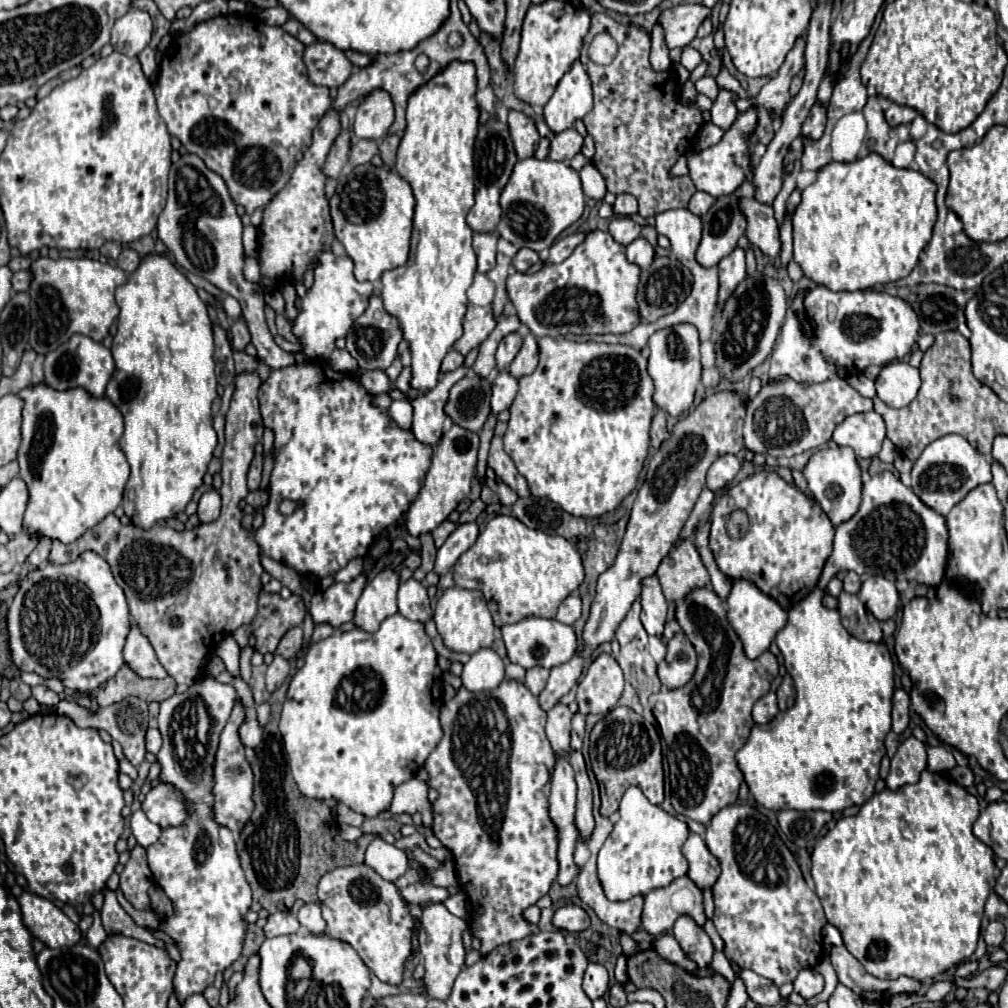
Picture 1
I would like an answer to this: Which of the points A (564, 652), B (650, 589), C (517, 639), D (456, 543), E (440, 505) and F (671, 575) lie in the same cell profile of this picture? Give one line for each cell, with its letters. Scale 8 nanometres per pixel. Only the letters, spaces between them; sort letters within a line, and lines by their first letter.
A C
B
D
E
F

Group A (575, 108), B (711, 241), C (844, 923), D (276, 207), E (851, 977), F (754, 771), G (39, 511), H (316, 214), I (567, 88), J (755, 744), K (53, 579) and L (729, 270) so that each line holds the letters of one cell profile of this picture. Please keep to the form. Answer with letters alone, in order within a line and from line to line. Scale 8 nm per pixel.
A I
B
C
D H
E
F J
G
K
L

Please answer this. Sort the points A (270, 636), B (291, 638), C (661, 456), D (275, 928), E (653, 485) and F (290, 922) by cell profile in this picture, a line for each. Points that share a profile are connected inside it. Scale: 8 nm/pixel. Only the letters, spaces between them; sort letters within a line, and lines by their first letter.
A
B
C E
D F

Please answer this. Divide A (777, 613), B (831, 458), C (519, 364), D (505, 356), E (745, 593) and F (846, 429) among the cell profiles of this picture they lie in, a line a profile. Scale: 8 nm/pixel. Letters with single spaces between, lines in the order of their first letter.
A E
B
C
D
F

